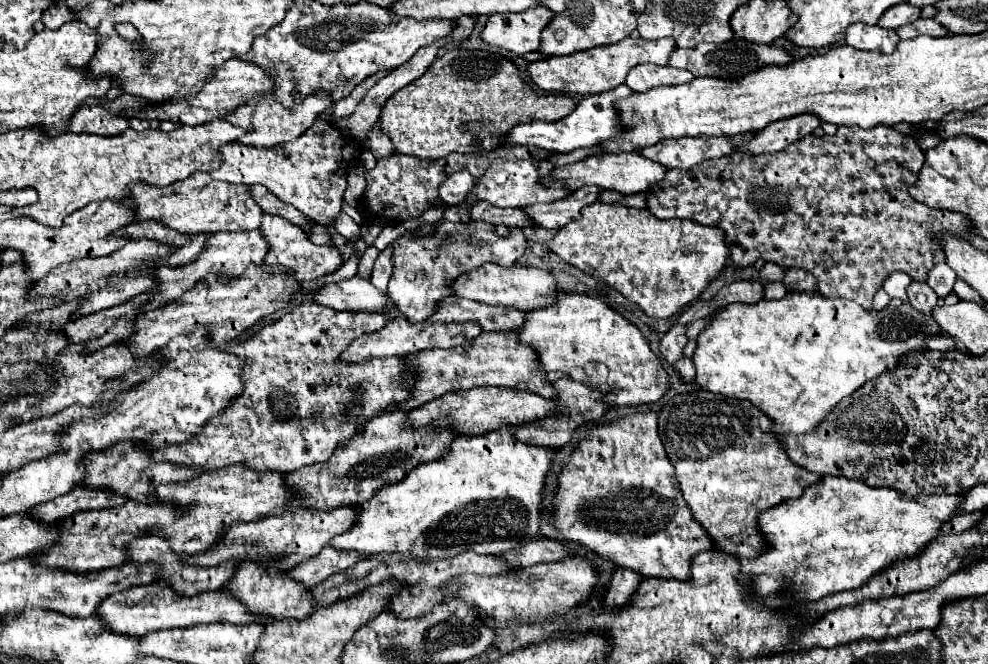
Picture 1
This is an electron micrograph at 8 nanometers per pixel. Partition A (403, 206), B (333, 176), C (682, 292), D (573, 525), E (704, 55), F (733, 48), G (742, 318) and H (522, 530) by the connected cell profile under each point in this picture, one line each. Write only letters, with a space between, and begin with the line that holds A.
A
B
C
D
E F
G
H

